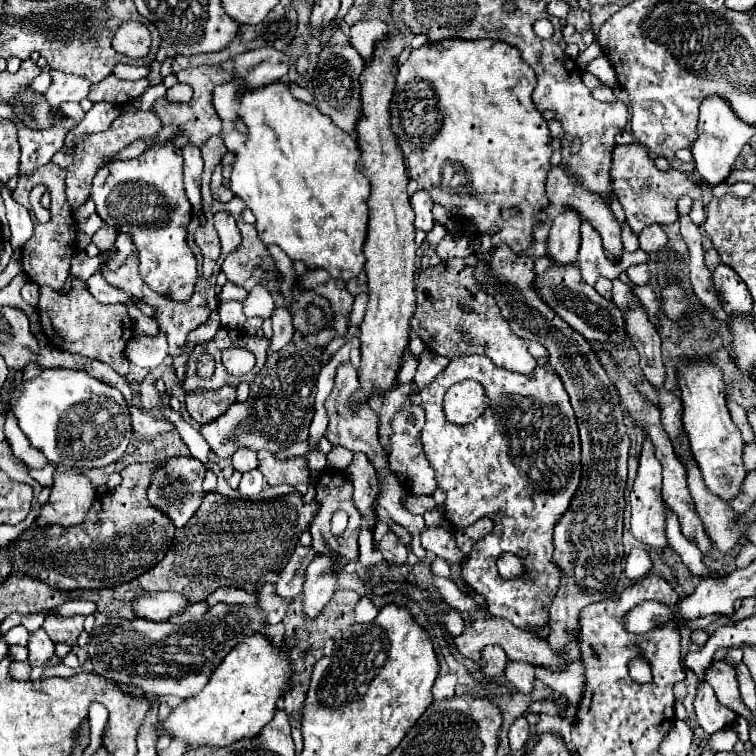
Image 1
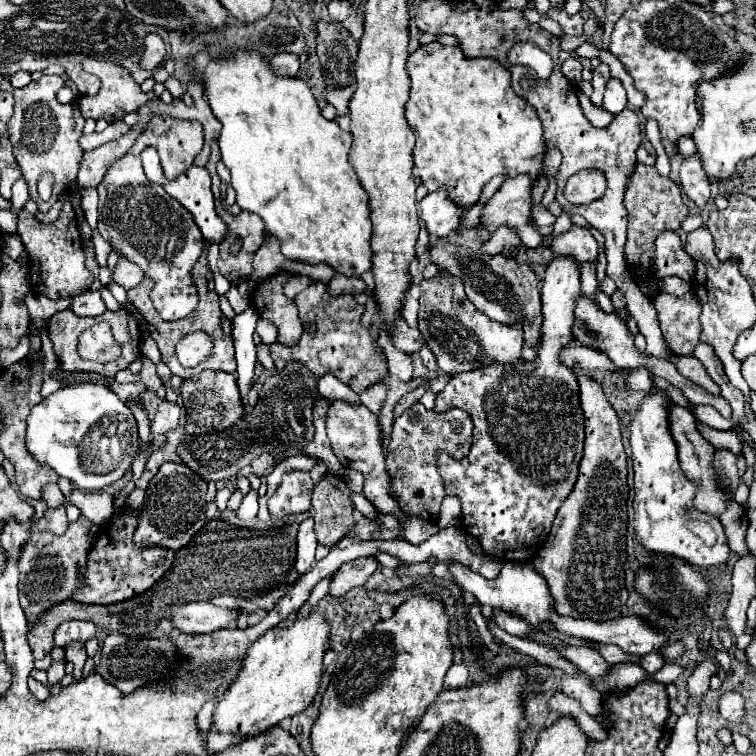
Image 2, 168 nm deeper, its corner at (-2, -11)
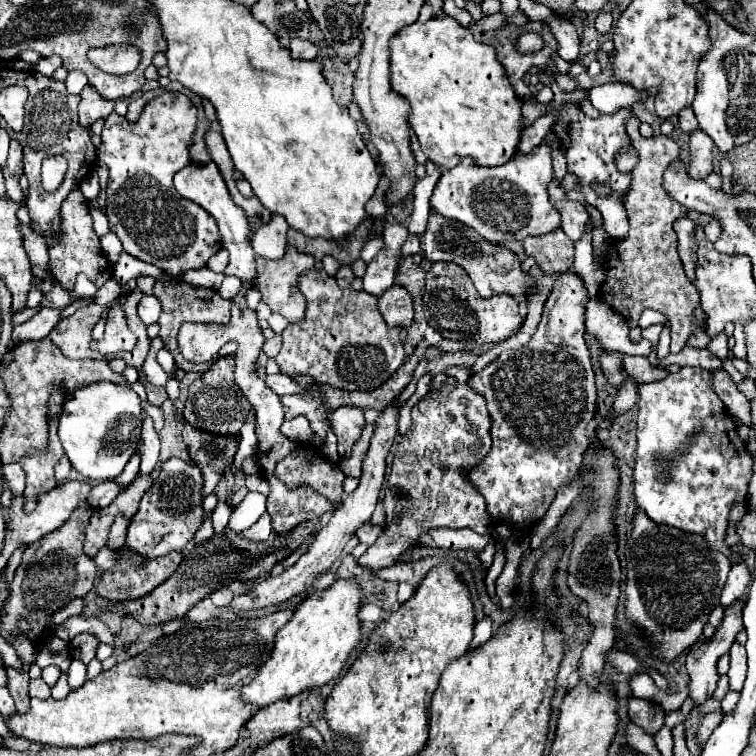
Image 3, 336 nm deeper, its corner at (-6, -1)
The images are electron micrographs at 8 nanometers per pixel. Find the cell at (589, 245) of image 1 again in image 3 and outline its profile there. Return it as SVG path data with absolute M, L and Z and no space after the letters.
M552 180L548 184L548 192L550 192L550 202L554 204L554 208L558 210L558 214L562 216L562 228L564 228L564 232L572 240L578 240L584 234L586 222L588 222L586 206L582 202L568 200L566 192L560 186L560 180Z

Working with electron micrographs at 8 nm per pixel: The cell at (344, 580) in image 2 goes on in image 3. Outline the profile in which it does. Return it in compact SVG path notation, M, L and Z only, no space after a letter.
M442 384L412 408L412 426L396 446L384 496L384 534L358 560L362 566L380 570L396 564L432 528L470 528L476 534L490 534L494 530L482 494L466 476L490 452L490 426L486 400L468 384Z

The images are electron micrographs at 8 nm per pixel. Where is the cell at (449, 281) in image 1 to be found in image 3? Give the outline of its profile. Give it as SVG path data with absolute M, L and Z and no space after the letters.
M434 262L426 272L424 288L424 316L430 326L442 332L444 338L464 342L470 350L488 342L506 340L522 324L520 306L510 294L494 294L492 298L482 298L474 288L466 270L454 262Z

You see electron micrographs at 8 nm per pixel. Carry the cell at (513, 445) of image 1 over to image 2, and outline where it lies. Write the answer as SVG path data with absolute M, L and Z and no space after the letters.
M570 254L556 256L556 260L546 266L540 292L544 324L538 358L534 362L522 362L518 368L490 364L490 368L478 368L452 376L444 390L436 394L432 408L434 412L462 408L474 420L474 438L468 456L456 460L446 456L446 452L438 452L436 464L444 480L446 494L456 496L462 502L462 524L466 532L480 540L484 554L502 562L526 562L536 556L538 548L550 534L558 508L566 496L570 496L576 484L578 466L582 460L584 416L578 400L578 382L574 372L558 362L562 348L566 348L566 344L572 340L574 298L580 296L580 270Z

